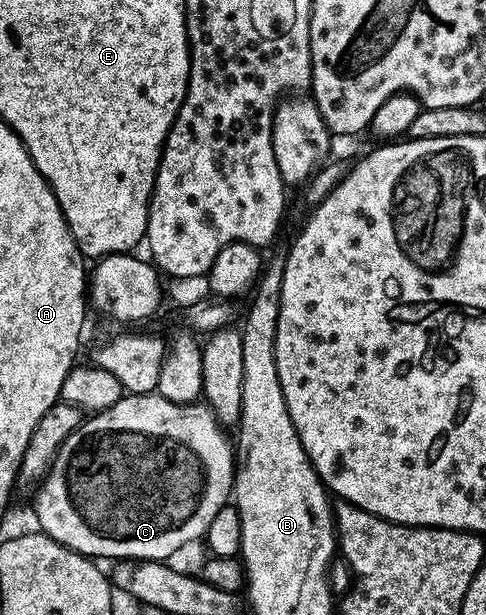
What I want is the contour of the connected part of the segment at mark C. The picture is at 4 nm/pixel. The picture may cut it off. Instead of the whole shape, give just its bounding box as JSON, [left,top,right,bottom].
[35,394,234,562]

